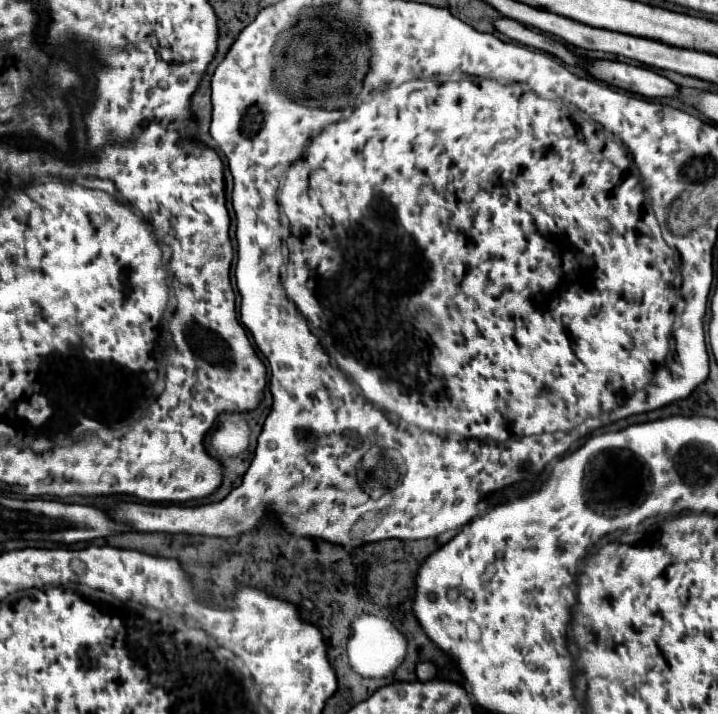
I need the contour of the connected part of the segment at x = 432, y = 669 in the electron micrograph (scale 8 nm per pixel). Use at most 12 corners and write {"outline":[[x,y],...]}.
{"outline":[[432,662],[418,664],[416,676],[420,682],[428,682],[436,676]]}

